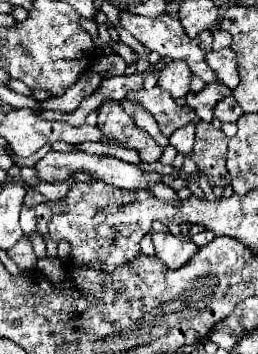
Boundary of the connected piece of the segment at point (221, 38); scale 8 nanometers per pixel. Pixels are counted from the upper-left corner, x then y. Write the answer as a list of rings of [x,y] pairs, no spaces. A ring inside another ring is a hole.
[[[213,30],[213,50],[221,50],[221,48],[227,48],[227,46],[231,46],[229,32]]]

